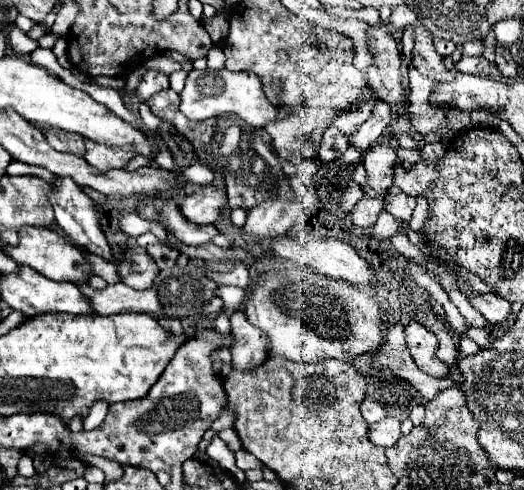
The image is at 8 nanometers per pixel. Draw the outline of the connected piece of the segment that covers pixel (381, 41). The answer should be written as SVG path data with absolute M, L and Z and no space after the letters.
M380 25L368 29L368 39L370 39L370 49L376 53L376 65L370 67L366 73L372 91L380 101L394 107L400 117L406 117L410 121L408 115L410 101L406 97L406 87L402 85L402 73L400 73L402 57L394 37L386 29L386 25Z

